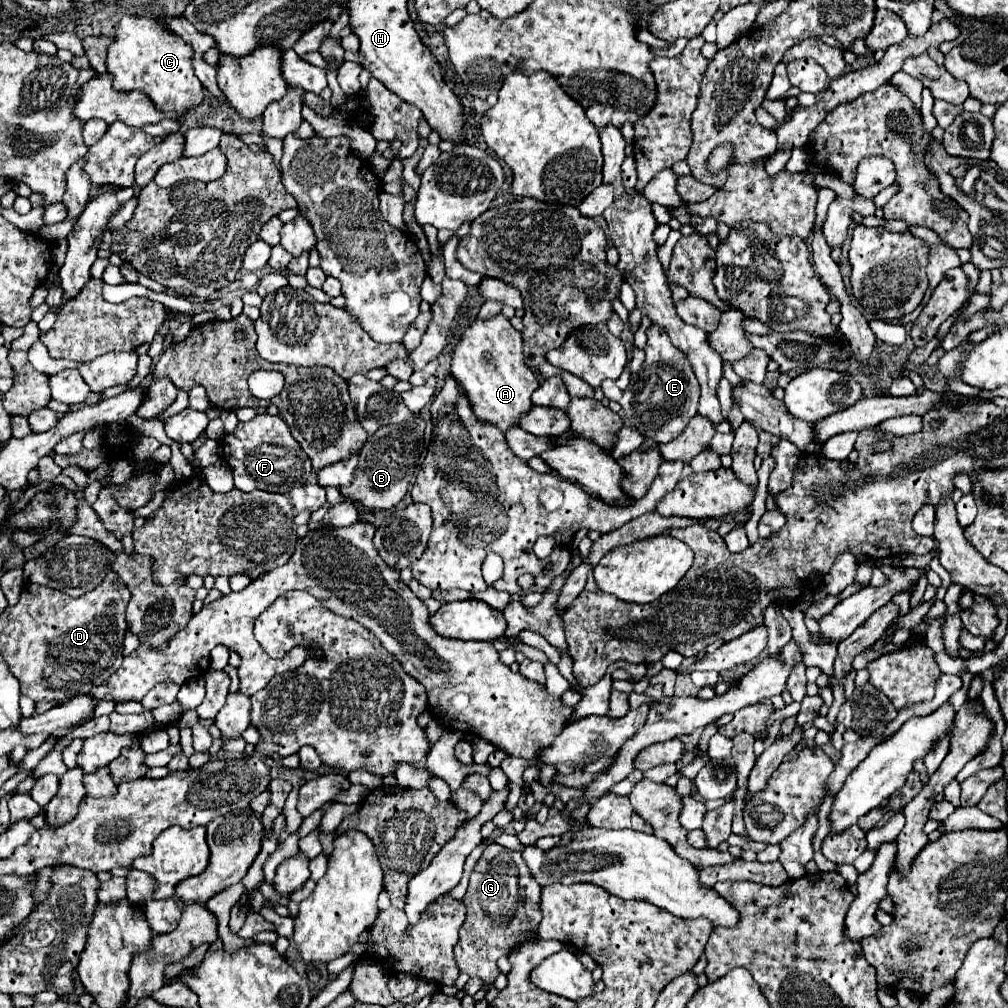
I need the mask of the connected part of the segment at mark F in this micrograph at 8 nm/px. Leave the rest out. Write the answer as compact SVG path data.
M258 414L250 422L240 422L232 434L222 438L224 460L234 472L234 486L242 492L268 490L278 494L288 494L294 486L304 486L312 474L308 456L300 444L292 438L290 428L280 416Z

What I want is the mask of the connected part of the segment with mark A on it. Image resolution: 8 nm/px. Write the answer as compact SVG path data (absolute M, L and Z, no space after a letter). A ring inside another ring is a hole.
M502 314L488 320L476 320L464 330L462 340L454 350L452 376L464 388L476 418L502 432L520 426L520 418L532 408L530 396L540 386L538 376L524 362L520 332ZM484 354L490 354L492 360L486 360Z

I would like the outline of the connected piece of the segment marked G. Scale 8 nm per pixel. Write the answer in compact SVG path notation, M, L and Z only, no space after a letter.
M490 844L484 848L484 854L470 876L470 886L462 902L466 904L466 920L454 948L456 964L460 972L466 972L470 978L480 978L484 986L492 986L500 974L496 960L506 956L518 942L536 934L538 922L542 920L538 906L540 886L532 872L528 872L522 852Z

